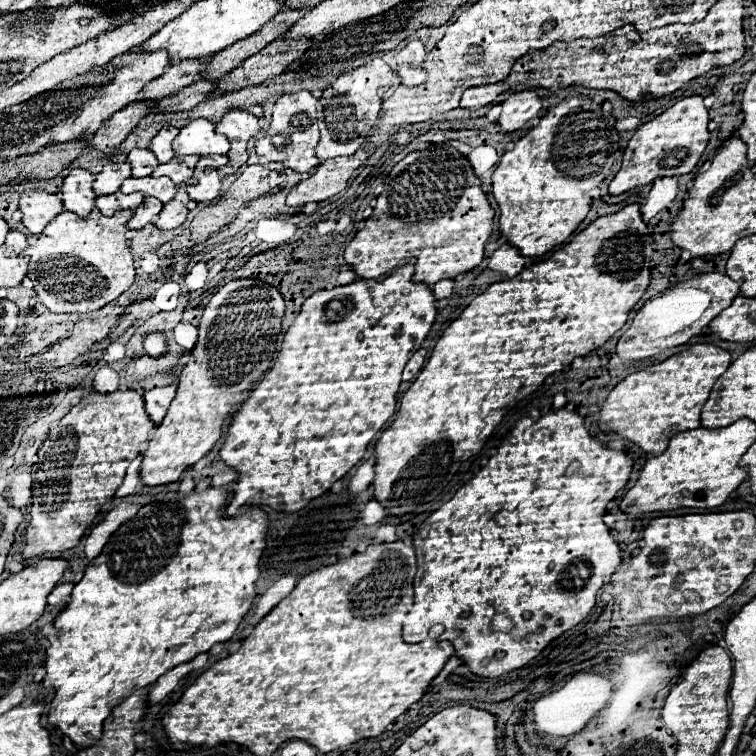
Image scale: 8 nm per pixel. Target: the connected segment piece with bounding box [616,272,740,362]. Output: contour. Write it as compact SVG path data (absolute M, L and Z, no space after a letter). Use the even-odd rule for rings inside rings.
M718 272L702 274L696 276L694 280L680 282L678 286L650 298L640 310L634 312L630 328L618 340L616 354L622 360L636 362L658 356L668 348L682 346L692 336L698 336L702 328L708 326L710 320L714 320L714 316L718 316L724 308L728 308L738 294L740 294L740 282Z

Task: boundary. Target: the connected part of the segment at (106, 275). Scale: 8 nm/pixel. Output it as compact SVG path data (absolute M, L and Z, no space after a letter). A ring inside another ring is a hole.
M92 208L86 218L60 212L42 234L28 238L28 278L50 312L94 312L132 286L134 260L124 236L130 218L132 210L104 216L98 208Z

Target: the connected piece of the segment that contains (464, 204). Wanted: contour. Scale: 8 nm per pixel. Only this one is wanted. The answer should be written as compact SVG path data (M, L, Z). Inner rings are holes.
M436 144L426 150L418 150L400 160L384 182L384 192L376 198L376 208L366 220L366 226L346 246L344 260L360 278L384 278L394 268L404 266L410 258L416 258L414 282L432 286L444 278L456 278L458 274L474 270L484 258L484 244L492 234L494 210L480 188L478 176L472 172L468 158L462 156L450 144Z

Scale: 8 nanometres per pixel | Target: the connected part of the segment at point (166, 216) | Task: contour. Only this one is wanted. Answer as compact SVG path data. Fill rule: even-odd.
M180 184L178 186L178 192L176 196L172 198L172 202L164 204L162 212L158 214L158 220L156 220L156 226L160 230L172 230L172 228L178 228L180 224L184 224L186 220L186 214L188 214L188 192L186 192L186 184Z

